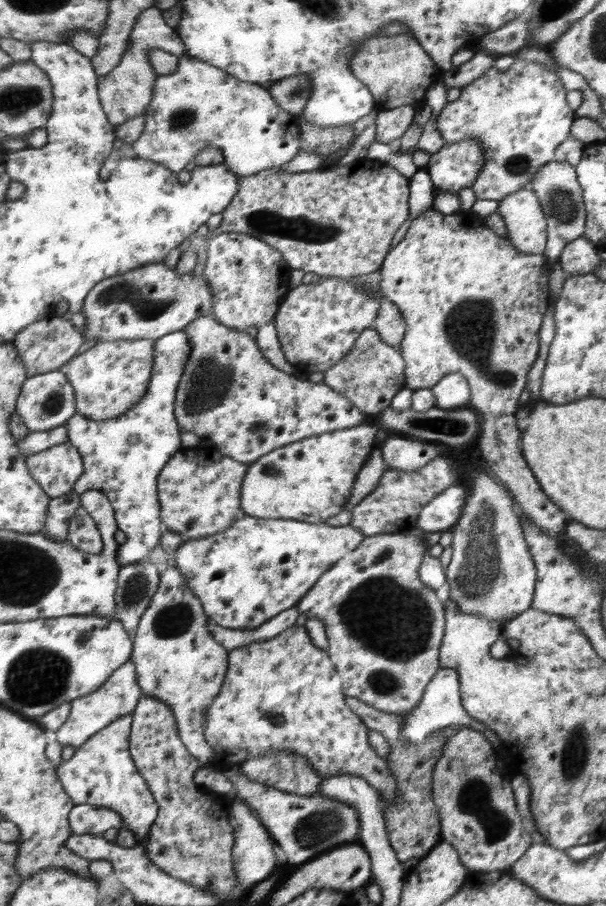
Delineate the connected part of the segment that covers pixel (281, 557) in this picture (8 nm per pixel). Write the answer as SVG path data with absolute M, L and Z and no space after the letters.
M244 514L226 531L212 536L188 540L174 552L176 568L185 578L185 585L200 599L205 615L217 626L250 632L258 630L268 619L298 605L298 601L338 560L356 550L363 535L352 526L328 526L291 519L262 519Z

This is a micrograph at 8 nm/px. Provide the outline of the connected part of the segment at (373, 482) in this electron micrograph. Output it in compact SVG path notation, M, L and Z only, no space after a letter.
M375 446L368 457L368 460L361 466L360 472L357 474L356 480L350 493L350 499L346 503L346 509L356 507L372 490L376 489L382 475L387 471L386 463L383 459L380 446Z

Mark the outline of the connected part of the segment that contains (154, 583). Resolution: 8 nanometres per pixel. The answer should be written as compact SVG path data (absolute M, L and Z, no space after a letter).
M146 562L123 565L119 571L115 619L123 624L128 633L139 626L140 617L159 587L158 578L158 568Z

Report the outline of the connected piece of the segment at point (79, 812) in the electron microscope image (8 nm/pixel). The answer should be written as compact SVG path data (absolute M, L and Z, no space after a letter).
M91 804L75 805L69 814L70 827L72 834L102 834L110 829L121 829L123 818L115 810L103 806L94 806Z

